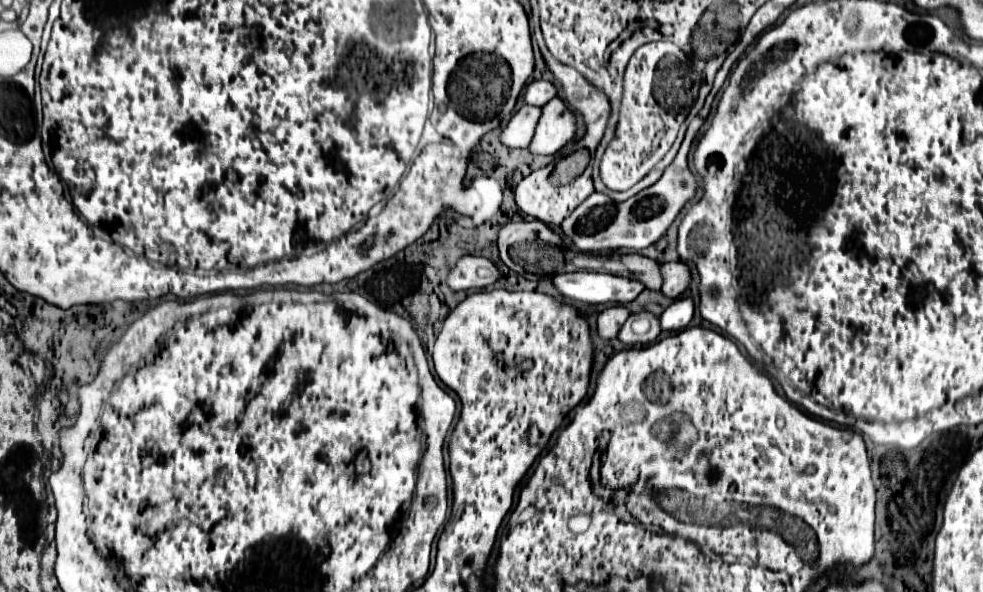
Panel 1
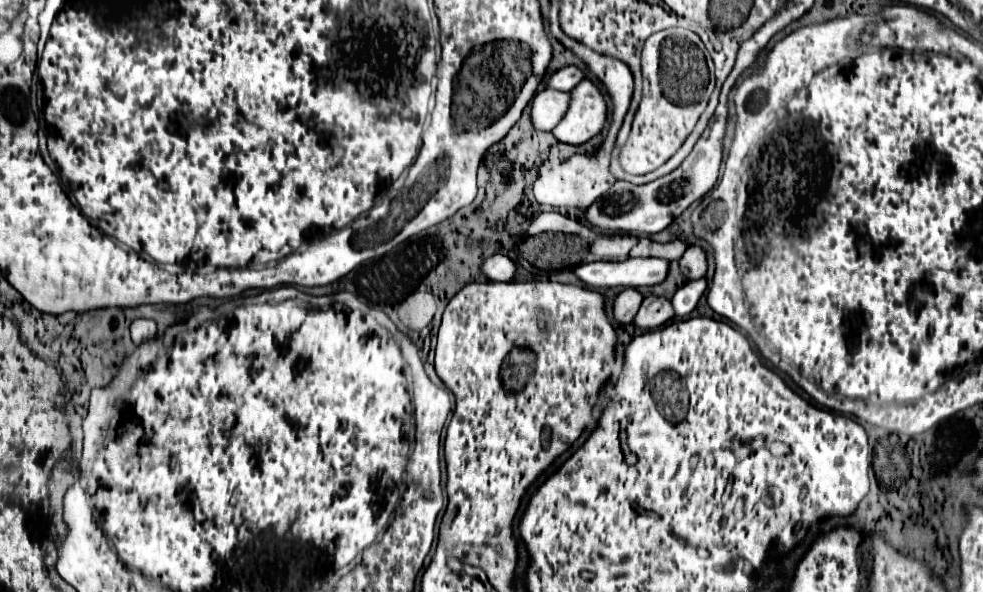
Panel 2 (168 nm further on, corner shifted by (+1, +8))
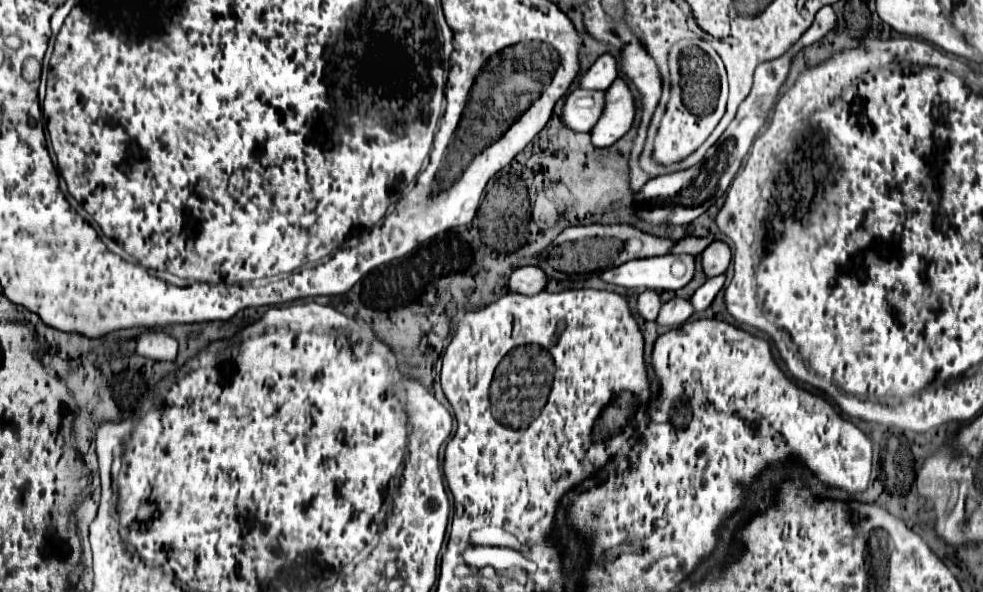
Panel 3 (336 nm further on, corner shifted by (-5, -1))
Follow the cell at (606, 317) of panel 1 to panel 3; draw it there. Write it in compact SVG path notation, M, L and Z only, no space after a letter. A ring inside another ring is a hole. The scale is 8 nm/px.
M647 290L637 296L637 312L641 314L643 320L647 320L647 322L655 320L659 314L659 308L661 308L661 300L659 300L657 292Z

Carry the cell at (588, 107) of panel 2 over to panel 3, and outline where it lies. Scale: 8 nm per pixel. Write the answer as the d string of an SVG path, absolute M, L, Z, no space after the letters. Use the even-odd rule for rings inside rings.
M617 78L607 90L605 90L605 108L603 114L599 116L599 122L591 128L591 144L595 148L609 148L615 144L633 124L635 116L635 106L633 106L633 96L625 82Z

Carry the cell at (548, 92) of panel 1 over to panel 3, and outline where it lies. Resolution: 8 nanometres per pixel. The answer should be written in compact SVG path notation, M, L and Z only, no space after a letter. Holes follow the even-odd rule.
M603 54L583 76L579 76L577 84L583 90L607 90L607 86L611 86L617 76L617 60L611 54Z

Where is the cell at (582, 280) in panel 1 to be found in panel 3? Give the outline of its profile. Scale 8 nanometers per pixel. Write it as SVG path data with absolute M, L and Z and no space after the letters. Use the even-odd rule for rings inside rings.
M665 254L647 260L631 260L621 266L609 268L599 274L599 278L607 284L623 286L623 288L643 288L643 290L679 290L691 278L695 270L695 258L681 254Z

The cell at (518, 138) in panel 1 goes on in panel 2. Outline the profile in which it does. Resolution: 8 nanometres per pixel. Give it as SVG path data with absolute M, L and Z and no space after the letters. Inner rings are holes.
M543 89L531 101L531 121L539 131L551 131L559 125L569 109L571 93L557 89Z

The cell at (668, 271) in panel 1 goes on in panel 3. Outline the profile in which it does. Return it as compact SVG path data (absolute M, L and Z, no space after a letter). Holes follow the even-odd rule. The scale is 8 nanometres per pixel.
M725 242L709 244L707 250L703 250L703 254L701 254L701 268L707 278L723 274L727 270L729 262L731 262L731 250Z

